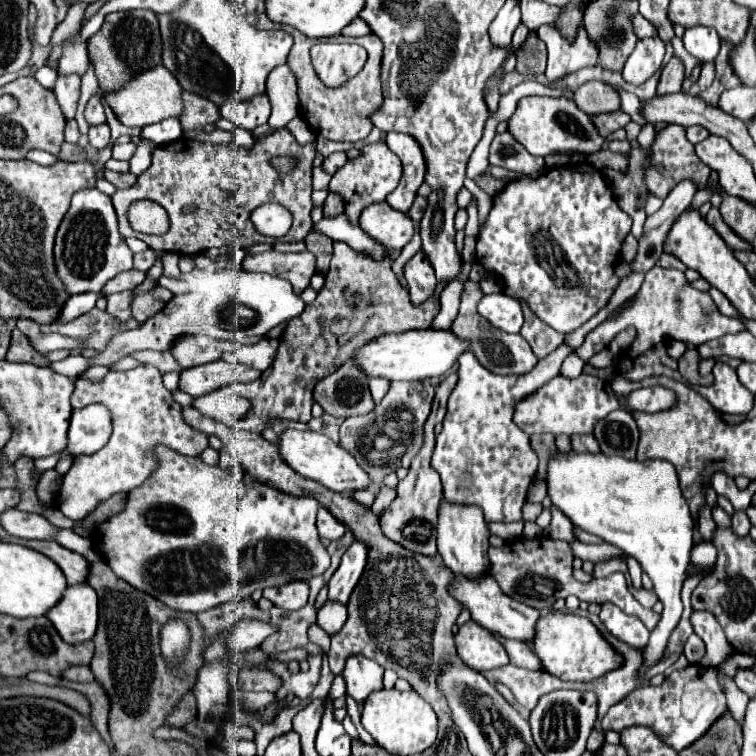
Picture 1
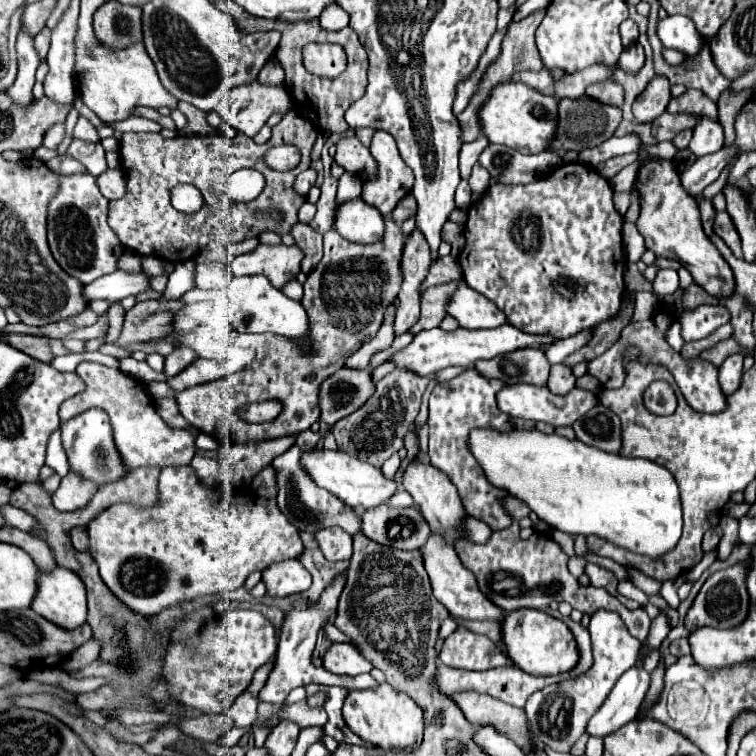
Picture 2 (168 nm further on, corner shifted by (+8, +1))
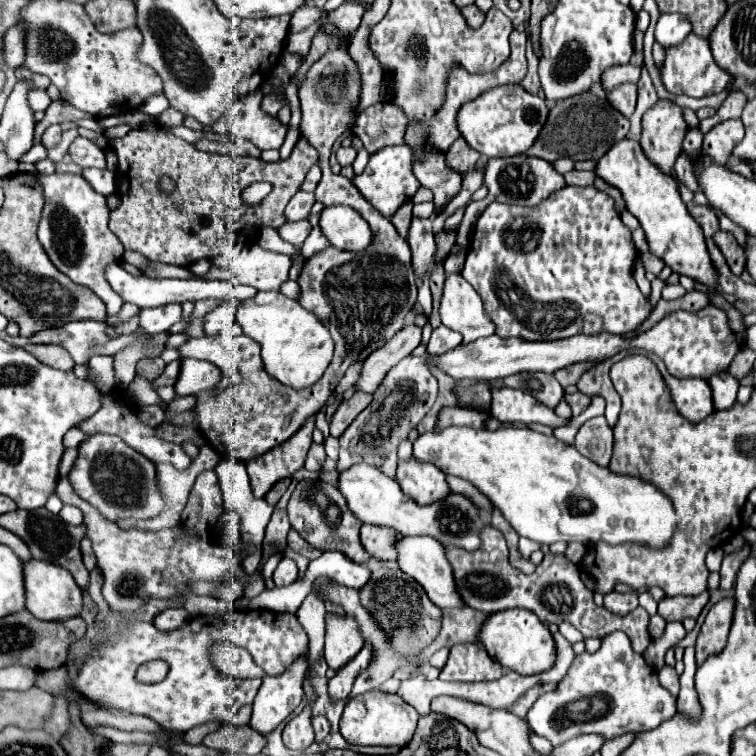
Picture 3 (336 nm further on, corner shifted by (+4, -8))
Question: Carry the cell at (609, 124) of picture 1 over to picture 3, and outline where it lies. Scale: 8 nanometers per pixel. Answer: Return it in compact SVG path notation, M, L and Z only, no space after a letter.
M588 92L570 96L568 100L558 100L550 110L548 122L544 124L536 144L526 152L528 156L538 156L548 162L556 162L558 158L572 160L600 160L616 142L626 138L630 128L628 118L624 118L618 110L614 110L608 100L596 98Z

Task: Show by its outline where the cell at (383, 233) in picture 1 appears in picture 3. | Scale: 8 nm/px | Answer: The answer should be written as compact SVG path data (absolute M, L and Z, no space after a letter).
M328 206L322 210L320 228L332 246L348 252L360 252L372 242L372 230L350 206Z

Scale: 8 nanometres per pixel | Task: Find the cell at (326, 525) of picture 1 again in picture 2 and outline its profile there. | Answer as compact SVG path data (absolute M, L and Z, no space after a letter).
M340 527L322 529L316 533L316 539L328 561L348 561L352 557L352 537Z

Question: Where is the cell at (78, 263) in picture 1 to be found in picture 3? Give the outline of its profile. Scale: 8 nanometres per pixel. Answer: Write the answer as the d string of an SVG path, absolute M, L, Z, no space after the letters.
M36 172L36 176L44 188L46 198L46 206L38 228L38 240L44 246L48 258L70 280L88 286L92 292L96 292L106 302L108 308L116 308L108 310L108 314L116 314L122 308L122 300L110 288L106 280L106 268L122 260L124 248L108 228L110 208L106 204L106 198L100 196L82 176L76 174L54 172L50 176L42 176Z

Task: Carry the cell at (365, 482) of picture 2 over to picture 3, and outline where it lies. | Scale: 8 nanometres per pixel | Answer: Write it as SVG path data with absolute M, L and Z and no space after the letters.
M354 464L348 470L338 474L338 490L346 498L346 504L350 512L366 524L374 526L392 526L404 536L418 536L418 534L432 534L432 538L440 540L446 548L460 546L464 550L476 550L480 546L478 530L484 526L484 520L478 512L478 508L468 502L460 494L450 494L442 502L418 506L412 498L404 496L400 490L396 478L384 476L378 468L372 468L370 464Z

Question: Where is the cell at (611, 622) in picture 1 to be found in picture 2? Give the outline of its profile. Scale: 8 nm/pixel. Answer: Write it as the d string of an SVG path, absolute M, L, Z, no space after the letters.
M596 611L590 619L590 639L592 639L592 655L594 663L592 669L584 675L576 677L572 681L564 681L558 685L548 685L542 691L536 691L526 701L526 715L530 721L532 735L538 743L550 745L554 751L568 753L574 741L586 731L586 723L590 717L600 709L600 705L606 701L608 693L620 679L624 671L636 665L638 661L638 649L640 641L636 641L632 635L628 635L628 629L624 627L624 621L612 613L612 611Z

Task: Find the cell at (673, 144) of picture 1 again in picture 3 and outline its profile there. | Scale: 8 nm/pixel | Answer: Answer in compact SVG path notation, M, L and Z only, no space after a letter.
M730 92L728 98L724 100L724 104L720 106L720 110L712 116L700 122L700 132L708 132L712 126L724 122L724 120L732 120L732 118L740 118L742 110L746 104L746 96L742 92Z

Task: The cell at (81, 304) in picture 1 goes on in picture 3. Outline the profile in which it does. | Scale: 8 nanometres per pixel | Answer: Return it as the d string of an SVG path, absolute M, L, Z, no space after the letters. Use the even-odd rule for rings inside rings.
M112 264L112 268L108 268L108 282L114 284L116 294L124 300L124 302L132 302L138 308L158 308L158 306L166 306L172 302L186 302L186 300L204 300L204 298L220 298L226 300L230 298L230 284L224 280L174 280L174 278L152 278L146 274L140 276L132 276L128 274L120 264ZM116 276L116 282L112 282L112 278Z

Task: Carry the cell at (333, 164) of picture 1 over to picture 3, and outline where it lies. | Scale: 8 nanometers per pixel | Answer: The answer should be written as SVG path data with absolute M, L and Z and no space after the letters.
M298 190L296 196L292 196L292 200L288 202L286 206L286 218L288 222L296 222L296 220L302 220L302 218L308 218L310 214L310 208L312 204L316 202L314 198L314 192L304 192L304 190Z

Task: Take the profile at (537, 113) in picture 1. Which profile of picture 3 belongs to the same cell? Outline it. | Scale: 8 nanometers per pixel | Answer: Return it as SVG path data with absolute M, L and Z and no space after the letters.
M496 86L464 104L458 116L458 128L462 138L486 158L518 156L536 142L546 118L548 106L544 98L526 92L522 86Z

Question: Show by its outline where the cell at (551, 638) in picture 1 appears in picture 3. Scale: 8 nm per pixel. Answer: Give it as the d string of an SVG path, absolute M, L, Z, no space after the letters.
M504 610L504 612L492 614L488 618L488 626L484 624L482 644L494 660L498 660L504 668L514 670L522 676L548 672L556 662L554 636L550 634L548 626L542 624L534 612L528 612L528 610Z

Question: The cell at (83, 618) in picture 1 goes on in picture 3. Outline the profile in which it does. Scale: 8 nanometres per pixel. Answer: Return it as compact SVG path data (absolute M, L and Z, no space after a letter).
M32 560L26 564L26 610L30 610L40 620L66 620L80 616L82 604L82 590L72 578L72 574L56 564L44 564L40 560Z

